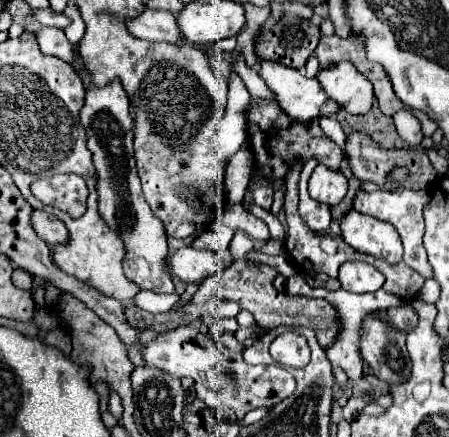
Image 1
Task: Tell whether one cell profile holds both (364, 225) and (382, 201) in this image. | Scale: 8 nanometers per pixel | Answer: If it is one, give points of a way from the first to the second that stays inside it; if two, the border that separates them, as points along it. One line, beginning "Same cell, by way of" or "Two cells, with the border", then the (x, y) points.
Two cells, with the border (353, 208), (360, 212), (360, 214), (389, 222), (396, 228), (403, 242), (403, 261)

